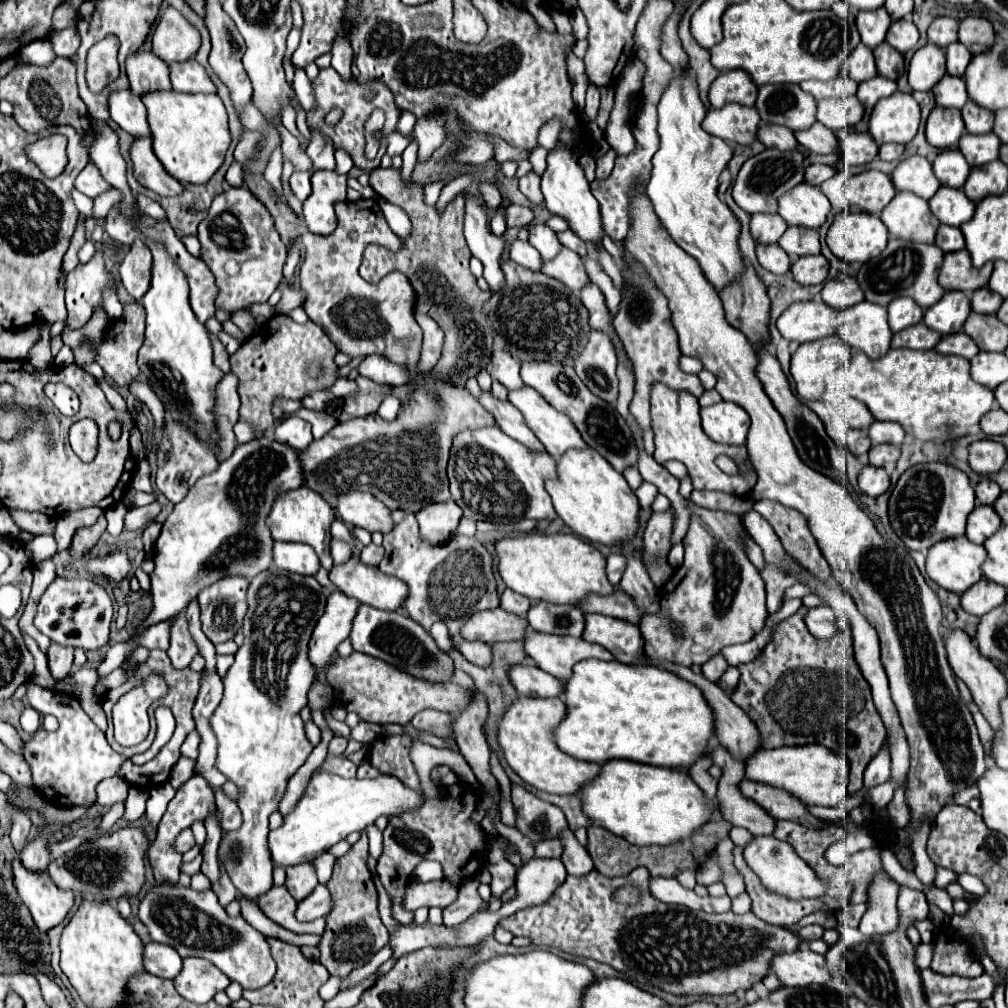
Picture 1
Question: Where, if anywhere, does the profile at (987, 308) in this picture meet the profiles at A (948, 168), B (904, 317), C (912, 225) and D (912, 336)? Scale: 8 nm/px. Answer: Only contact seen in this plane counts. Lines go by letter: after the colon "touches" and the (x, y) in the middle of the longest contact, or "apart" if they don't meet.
A: apart
B: apart
C: apart
D: apart

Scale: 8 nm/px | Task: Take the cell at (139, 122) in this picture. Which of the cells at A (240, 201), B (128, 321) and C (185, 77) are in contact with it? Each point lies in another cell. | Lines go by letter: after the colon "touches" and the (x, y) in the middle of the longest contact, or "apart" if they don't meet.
A: apart
B: apart
C: apart

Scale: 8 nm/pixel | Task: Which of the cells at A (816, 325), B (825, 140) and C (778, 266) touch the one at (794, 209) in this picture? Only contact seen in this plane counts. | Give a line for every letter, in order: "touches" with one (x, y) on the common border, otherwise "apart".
A: apart
B: apart
C: apart

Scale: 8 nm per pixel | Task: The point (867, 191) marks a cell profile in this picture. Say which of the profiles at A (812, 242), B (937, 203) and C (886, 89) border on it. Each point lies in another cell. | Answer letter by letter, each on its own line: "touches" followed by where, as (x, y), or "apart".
A: apart
B: apart
C: apart

